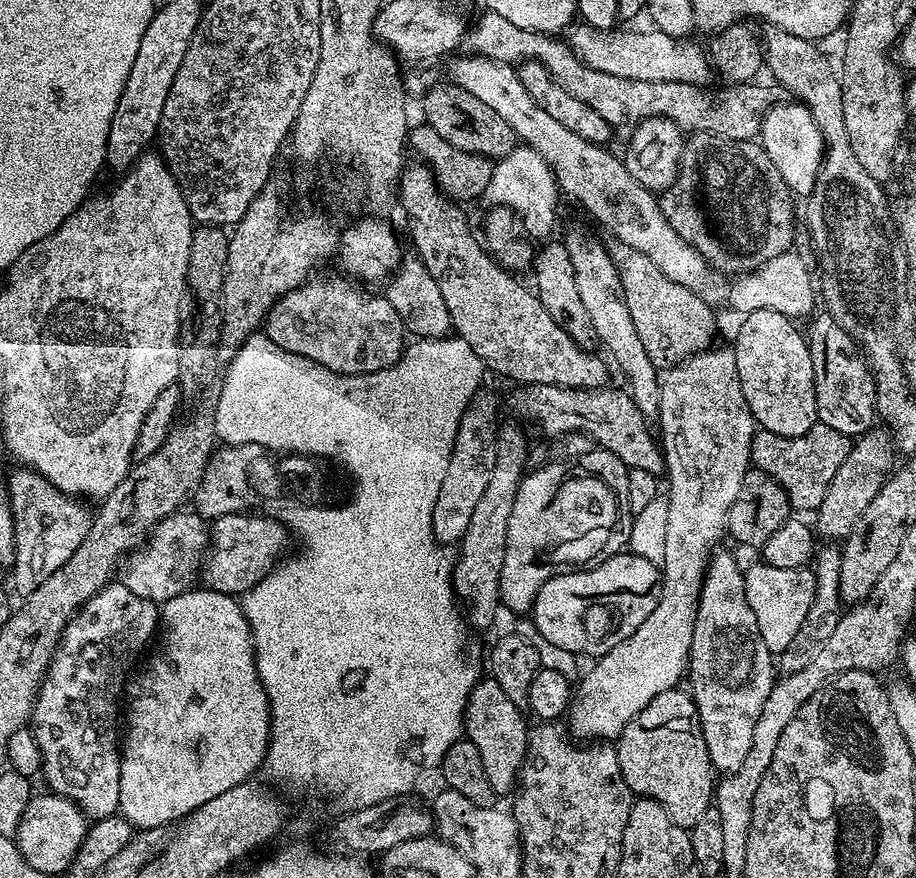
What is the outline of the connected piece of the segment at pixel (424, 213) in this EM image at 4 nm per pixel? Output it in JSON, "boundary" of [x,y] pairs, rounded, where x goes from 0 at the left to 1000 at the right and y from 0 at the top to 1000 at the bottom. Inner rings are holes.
{"boundary":[[[454,185],[454,188],[442,190],[438,195],[437,204],[434,206],[434,228],[437,223],[437,232],[441,236],[441,241],[445,245],[445,260],[450,263],[450,278],[453,290],[465,303],[465,308],[469,312],[469,317],[474,317],[474,321],[478,321],[478,326],[483,330],[483,339],[487,339],[487,349],[491,353],[491,362],[493,363],[493,378],[499,384],[509,390],[509,394],[513,394],[513,399],[517,399],[517,403],[522,403],[522,408],[529,417],[529,420],[534,425],[543,424],[546,428],[551,428],[555,433],[560,433],[560,438],[575,440],[578,437],[595,437],[596,440],[609,440],[610,442],[630,442],[632,444],[654,444],[665,436],[664,433],[664,419],[665,416],[654,410],[650,405],[651,401],[633,396],[622,385],[621,380],[618,380],[618,376],[614,376],[614,372],[609,371],[600,358],[597,356],[596,351],[588,342],[586,335],[580,327],[571,328],[566,320],[562,319],[560,311],[548,304],[534,288],[531,286],[529,279],[524,278],[517,270],[511,265],[511,251],[507,247],[505,236],[495,235],[492,231],[487,230],[486,224],[480,218],[480,213],[476,210],[476,204],[472,202],[471,194],[467,192],[466,187],[462,185]]]}

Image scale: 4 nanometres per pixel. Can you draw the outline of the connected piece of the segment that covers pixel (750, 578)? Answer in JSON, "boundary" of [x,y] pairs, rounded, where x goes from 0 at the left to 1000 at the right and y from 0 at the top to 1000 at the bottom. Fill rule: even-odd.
{"boundary":[[[833,640],[816,644],[812,651],[812,666],[814,667],[814,686],[819,686],[819,695],[823,695],[823,705],[828,708],[828,722],[832,722],[832,731],[836,731],[836,740],[844,745],[850,745],[862,736],[867,722],[876,713],[880,698],[884,695],[884,686],[889,686],[889,672],[891,671],[891,654],[885,646],[864,647],[854,649],[853,646],[841,645]]]}

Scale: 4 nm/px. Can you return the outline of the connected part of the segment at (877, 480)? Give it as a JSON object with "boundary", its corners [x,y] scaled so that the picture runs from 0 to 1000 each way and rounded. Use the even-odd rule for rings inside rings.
{"boundary":[[[951,487],[936,500],[922,526],[916,531],[910,546],[903,556],[902,566],[892,579],[889,604],[894,612],[921,615],[931,606],[937,591],[945,583],[945,577],[954,569],[973,541],[978,525],[977,507],[973,493],[963,487]],[[891,591],[891,592],[890,592]],[[897,609],[897,610],[896,610]]]}

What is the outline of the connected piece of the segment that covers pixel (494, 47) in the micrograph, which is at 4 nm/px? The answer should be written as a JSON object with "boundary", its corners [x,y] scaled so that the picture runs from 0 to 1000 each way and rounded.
{"boundary":[[[529,13],[527,15],[528,19],[525,21],[524,24],[521,25],[520,28],[514,28],[513,35],[509,41],[509,55],[511,50],[510,58],[512,60],[519,62],[521,64],[529,64],[531,66],[535,66],[536,68],[543,68],[548,73],[558,73],[560,75],[567,74],[569,71],[574,68],[585,68],[586,72],[591,73],[596,77],[598,83],[612,96],[616,101],[622,106],[627,112],[631,114],[631,116],[635,116],[640,121],[644,123],[644,125],[652,128],[656,134],[658,134],[663,141],[666,144],[674,144],[672,141],[686,141],[684,144],[693,144],[699,140],[701,137],[709,137],[710,134],[714,134],[715,132],[722,132],[723,134],[727,134],[731,139],[736,139],[741,146],[743,151],[747,153],[759,153],[762,150],[774,150],[776,155],[786,155],[789,159],[819,159],[824,161],[830,153],[830,140],[834,138],[834,131],[837,130],[838,124],[843,122],[844,118],[848,117],[849,109],[847,109],[848,101],[846,99],[843,100],[833,100],[832,97],[825,96],[826,93],[813,93],[810,96],[805,96],[802,98],[794,99],[796,100],[793,105],[788,106],[787,109],[782,109],[776,112],[776,109],[769,105],[771,104],[765,97],[762,96],[741,96],[740,93],[705,93],[704,91],[684,91],[683,89],[675,89],[670,84],[662,84],[657,80],[648,80],[647,77],[641,77],[635,69],[633,69],[630,64],[624,63],[623,58],[619,54],[612,52],[610,55],[609,51],[606,50],[604,42],[602,40],[595,39],[593,36],[580,36],[579,34],[570,34],[566,30],[561,30],[561,25],[552,25],[552,21],[548,21],[546,16],[539,16],[538,14]]]}

